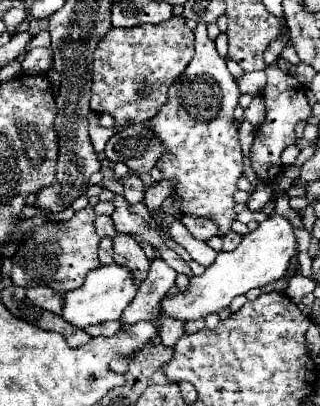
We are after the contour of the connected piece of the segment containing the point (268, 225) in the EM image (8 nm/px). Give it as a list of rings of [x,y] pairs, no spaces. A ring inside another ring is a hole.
[[[274,213],[270,219],[262,221],[254,231],[244,235],[240,245],[232,253],[220,251],[216,261],[210,267],[206,267],[206,271],[200,277],[190,279],[190,289],[186,293],[162,299],[160,313],[168,313],[180,321],[202,319],[208,313],[218,313],[222,307],[228,307],[234,297],[244,295],[254,287],[262,287],[266,283],[280,279],[286,273],[290,259],[296,255],[296,249],[298,239],[294,227],[284,215]]]

